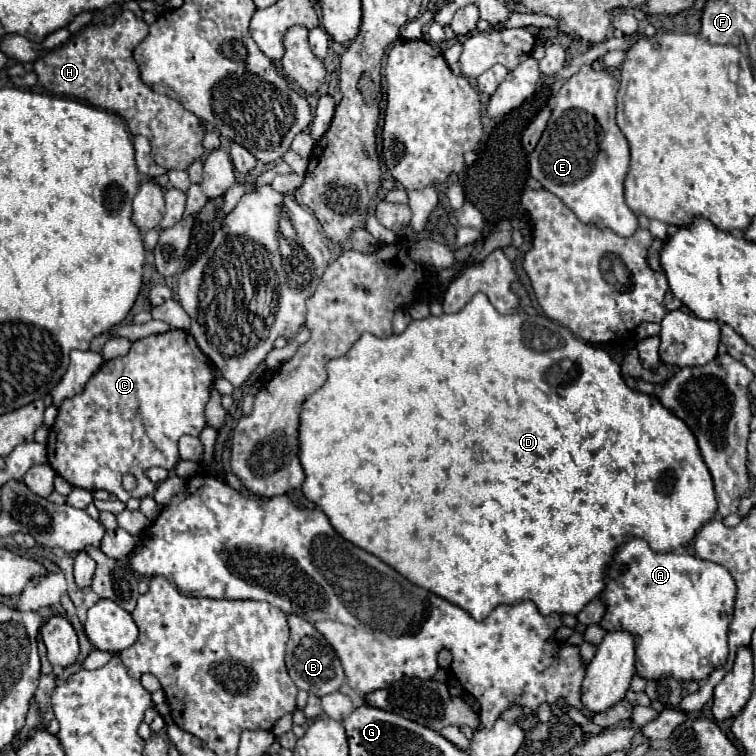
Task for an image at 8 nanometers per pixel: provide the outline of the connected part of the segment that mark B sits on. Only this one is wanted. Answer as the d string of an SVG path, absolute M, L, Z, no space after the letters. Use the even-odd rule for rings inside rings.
M290 614L288 624L290 624L290 640L286 646L286 666L288 666L288 672L290 672L290 678L294 680L294 684L298 688L306 690L308 694L316 694L316 696L326 696L326 694L336 692L344 682L344 670L342 670L342 664L340 664L334 648L304 618Z

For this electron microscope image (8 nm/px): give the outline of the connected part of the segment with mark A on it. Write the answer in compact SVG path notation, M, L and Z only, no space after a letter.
M632 538L614 552L604 578L606 588L602 602L606 606L606 614L600 620L600 626L606 632L622 630L636 636L634 644L638 676L646 680L672 676L678 682L698 682L706 680L712 670L724 668L728 660L728 624L732 620L736 600L736 584L724 566L692 554L658 554L650 550L648 542L642 538Z

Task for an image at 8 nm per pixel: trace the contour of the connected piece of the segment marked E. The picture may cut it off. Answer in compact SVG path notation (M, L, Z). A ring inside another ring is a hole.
M582 66L580 72L570 76L556 96L552 118L530 156L530 176L536 178L544 190L556 194L584 224L608 228L618 236L632 236L638 230L636 214L624 202L624 178L630 164L630 150L624 134L616 126L616 92L618 80L608 70L594 70Z

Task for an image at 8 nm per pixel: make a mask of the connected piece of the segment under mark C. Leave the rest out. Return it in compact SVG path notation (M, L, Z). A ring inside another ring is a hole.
M168 330L140 338L132 344L126 356L108 360L86 382L84 390L72 398L66 398L58 408L58 418L48 434L48 464L70 486L94 490L106 490L118 500L144 498L154 494L156 486L148 480L146 470L162 467L171 470L180 460L178 441L180 436L198 436L206 426L204 408L210 398L210 386L214 382L214 364L198 348L194 338L186 330ZM134 474L138 486L130 492L122 490L122 476Z

